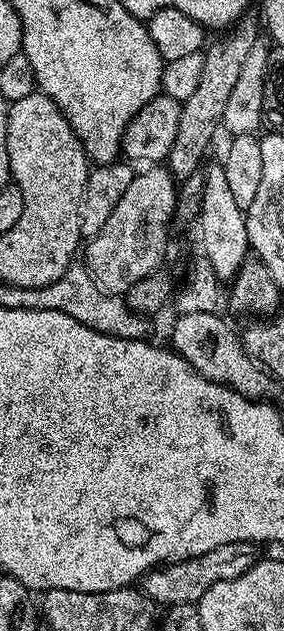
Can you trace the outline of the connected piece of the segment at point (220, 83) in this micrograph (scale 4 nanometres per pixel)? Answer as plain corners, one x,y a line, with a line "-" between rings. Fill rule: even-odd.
245,16
240,19
224,35
226,36
222,42
208,43
207,49
204,51
205,59
203,60
203,76
199,80
199,85
196,86
194,94
187,96
187,100
183,103
181,112
179,114
179,132
175,132
175,144
171,144
171,152
167,159
167,169
174,179
185,179
199,167
202,167
205,158
205,153
209,150
209,145
213,142
213,137
217,134
217,129
222,129
225,121
225,113
227,112
227,99
231,96
231,91
235,89
240,76
243,63
247,61
247,56
251,56
251,48
255,48
255,44
259,41
259,34
257,34
257,26
259,30
259,22
250,16

